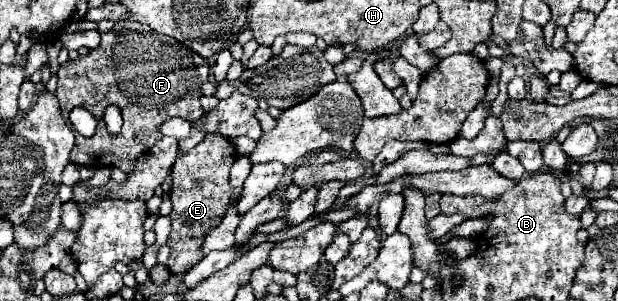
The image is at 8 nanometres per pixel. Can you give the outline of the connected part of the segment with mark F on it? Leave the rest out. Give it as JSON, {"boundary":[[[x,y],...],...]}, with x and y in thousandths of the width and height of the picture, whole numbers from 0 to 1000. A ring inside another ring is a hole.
{"boundary":[[[217,66],[188,73],[178,106],[165,113],[165,140],[159,159],[146,166],[126,199],[110,199],[91,246],[91,326],[97,339],[104,399],[110,399],[110,379],[123,352],[139,359],[152,392],[159,392],[149,455],[121,442],[113,538],[150,558],[191,551],[204,578],[214,571],[227,512],[243,485],[243,452],[249,452],[249,478],[262,458],[262,405],[282,385],[317,405],[330,379],[330,359],[324,346],[324,286],[337,266],[337,233],[340,219],[333,193],[311,173],[311,159],[304,159],[301,146],[278,133],[275,120],[252,113],[236,80]],[[175,346],[188,346],[197,365],[201,419],[191,452],[175,445],[165,402],[168,359]]]}

